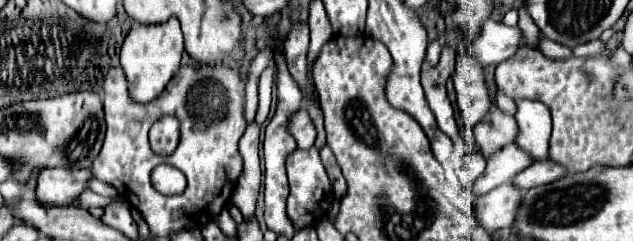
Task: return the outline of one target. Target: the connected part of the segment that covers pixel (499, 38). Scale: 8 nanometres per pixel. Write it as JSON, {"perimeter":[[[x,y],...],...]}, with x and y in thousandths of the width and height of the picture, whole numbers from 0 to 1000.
{"perimeter":[[[768,83],[758,108],[755,149],[746,166],[742,216],[758,274],[790,266],[803,249],[821,191],[821,116],[806,116],[793,91]]]}

